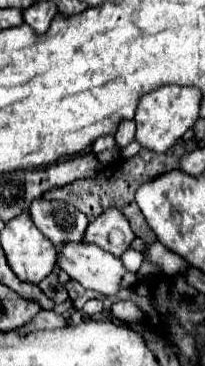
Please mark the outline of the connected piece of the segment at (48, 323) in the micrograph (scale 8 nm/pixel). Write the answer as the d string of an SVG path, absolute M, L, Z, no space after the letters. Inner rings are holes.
M41 311L29 325L21 327L23 331L35 331L35 329L59 329L67 325L67 315L59 315L55 311Z

